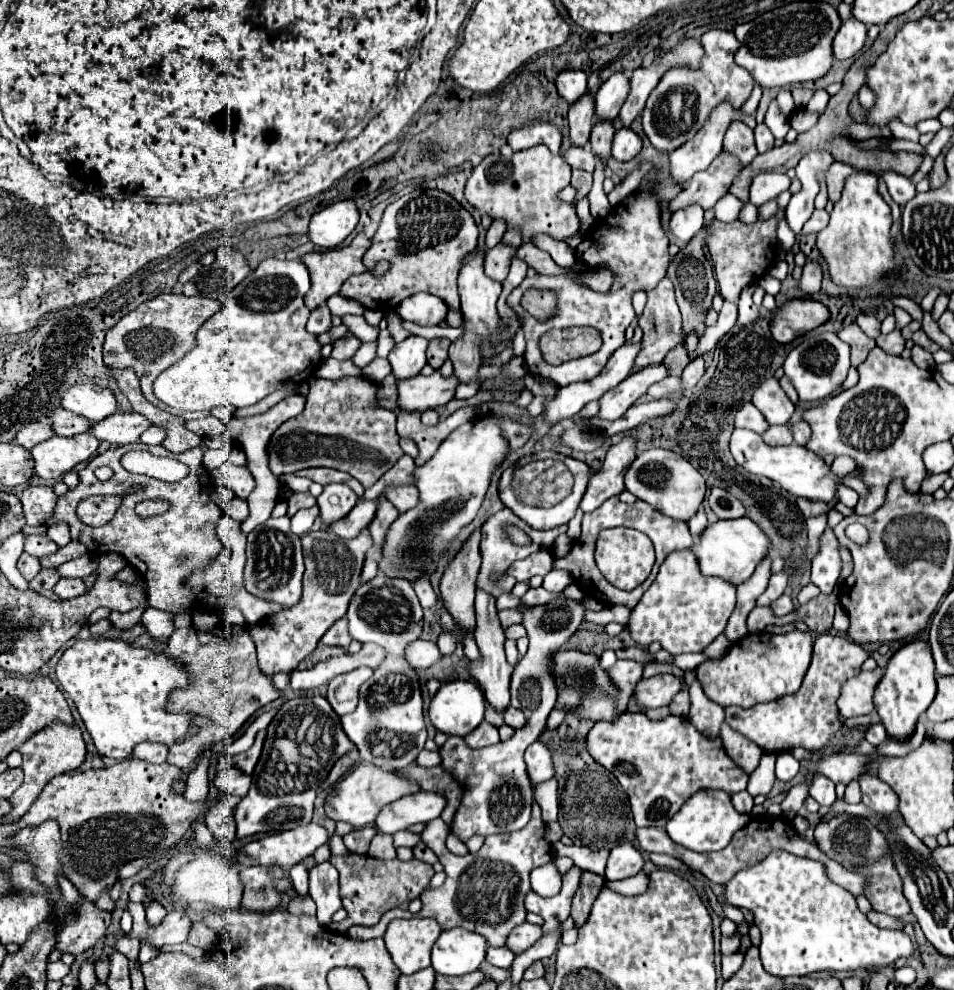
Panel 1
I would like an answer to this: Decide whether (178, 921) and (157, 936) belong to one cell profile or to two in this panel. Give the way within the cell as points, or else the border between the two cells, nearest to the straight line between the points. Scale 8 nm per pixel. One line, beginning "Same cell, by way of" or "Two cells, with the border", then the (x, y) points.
Same cell, by way of (167, 928)

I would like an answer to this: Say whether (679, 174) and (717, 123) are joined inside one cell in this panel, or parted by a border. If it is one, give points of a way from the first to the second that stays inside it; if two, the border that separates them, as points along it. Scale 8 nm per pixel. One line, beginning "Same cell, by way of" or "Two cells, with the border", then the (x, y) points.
Same cell, by way of (700, 151)

